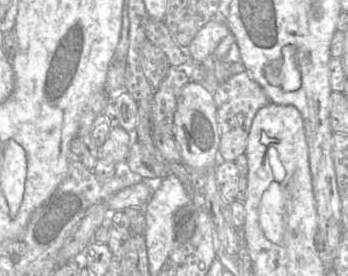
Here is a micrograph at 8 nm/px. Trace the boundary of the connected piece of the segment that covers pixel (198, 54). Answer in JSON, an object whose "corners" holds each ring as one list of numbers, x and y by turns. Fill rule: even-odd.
{"corners":[[216,16,207,22,195,35,187,48,188,55,193,62,203,62,212,55,230,32,226,22]]}

